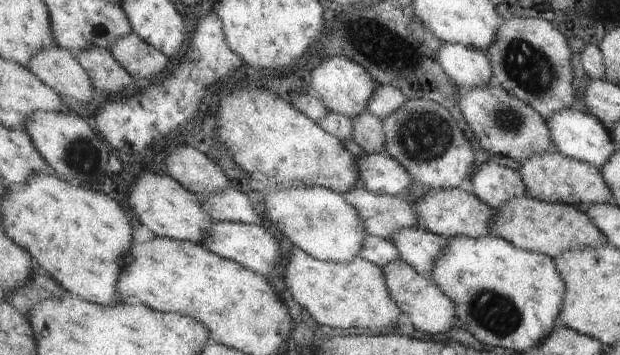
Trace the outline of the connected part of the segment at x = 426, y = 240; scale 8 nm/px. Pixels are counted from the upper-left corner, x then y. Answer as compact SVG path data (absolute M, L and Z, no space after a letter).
M416 226L401 228L389 238L401 252L401 258L421 276L431 277L434 260L442 256L448 239Z

